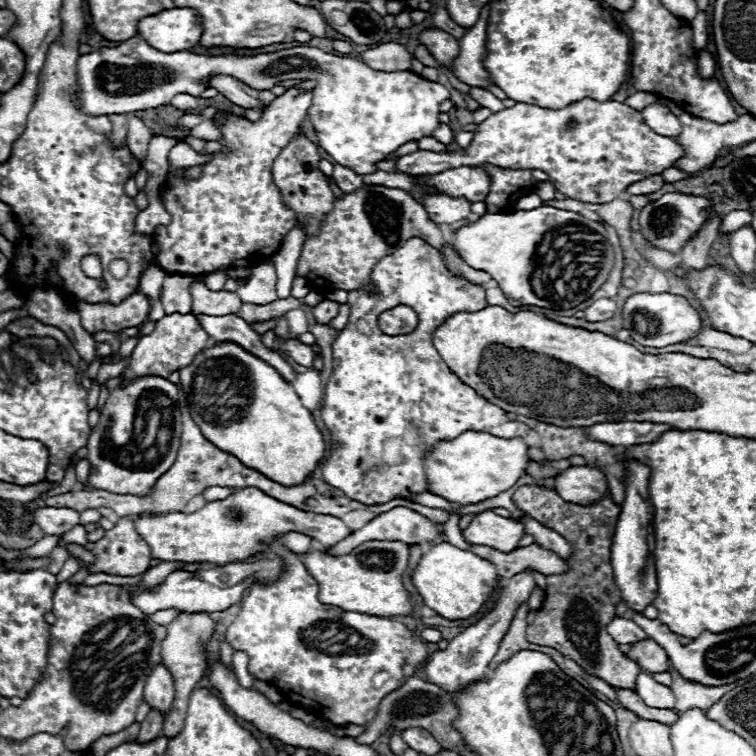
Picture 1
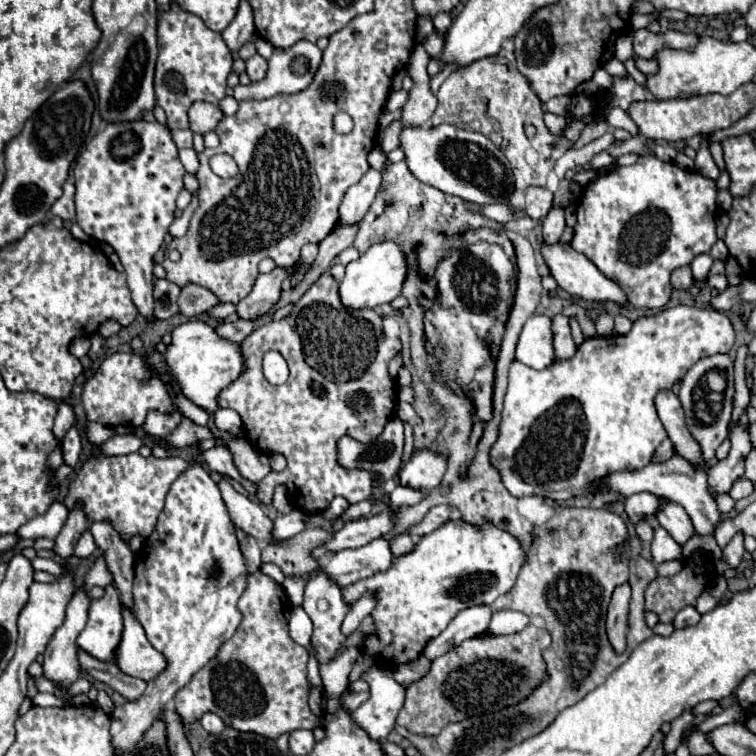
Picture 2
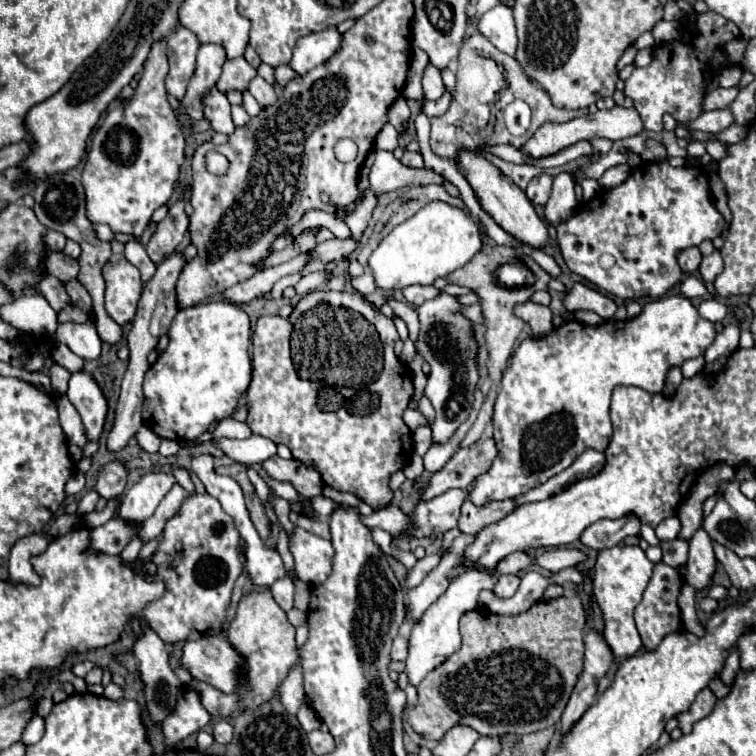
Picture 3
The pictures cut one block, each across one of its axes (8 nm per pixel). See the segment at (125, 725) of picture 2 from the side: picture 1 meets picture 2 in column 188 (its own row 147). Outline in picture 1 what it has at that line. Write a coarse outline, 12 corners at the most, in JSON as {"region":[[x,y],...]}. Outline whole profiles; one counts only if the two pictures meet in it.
{"region":[[518,102],[468,148],[418,150],[412,176],[482,164],[542,170],[604,204],[684,150],[638,110]]}

